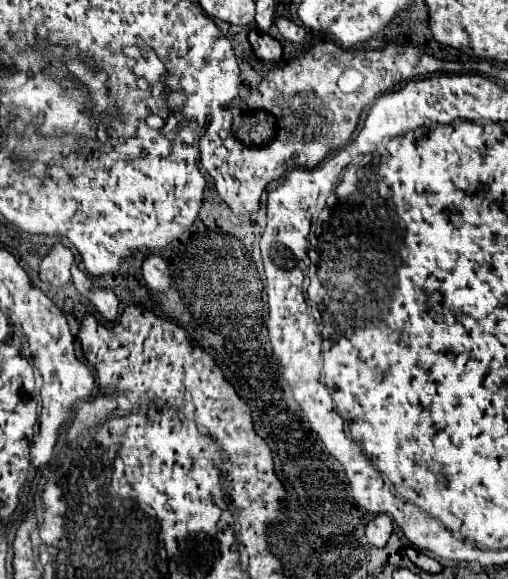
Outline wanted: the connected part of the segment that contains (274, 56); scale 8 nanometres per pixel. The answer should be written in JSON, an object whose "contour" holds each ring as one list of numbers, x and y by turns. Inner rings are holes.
{"contour":[[253,29,249,33,249,43,257,55,257,59,265,61,265,63,277,63,281,59,281,43,277,39,273,39,267,33,261,33,257,29]]}

